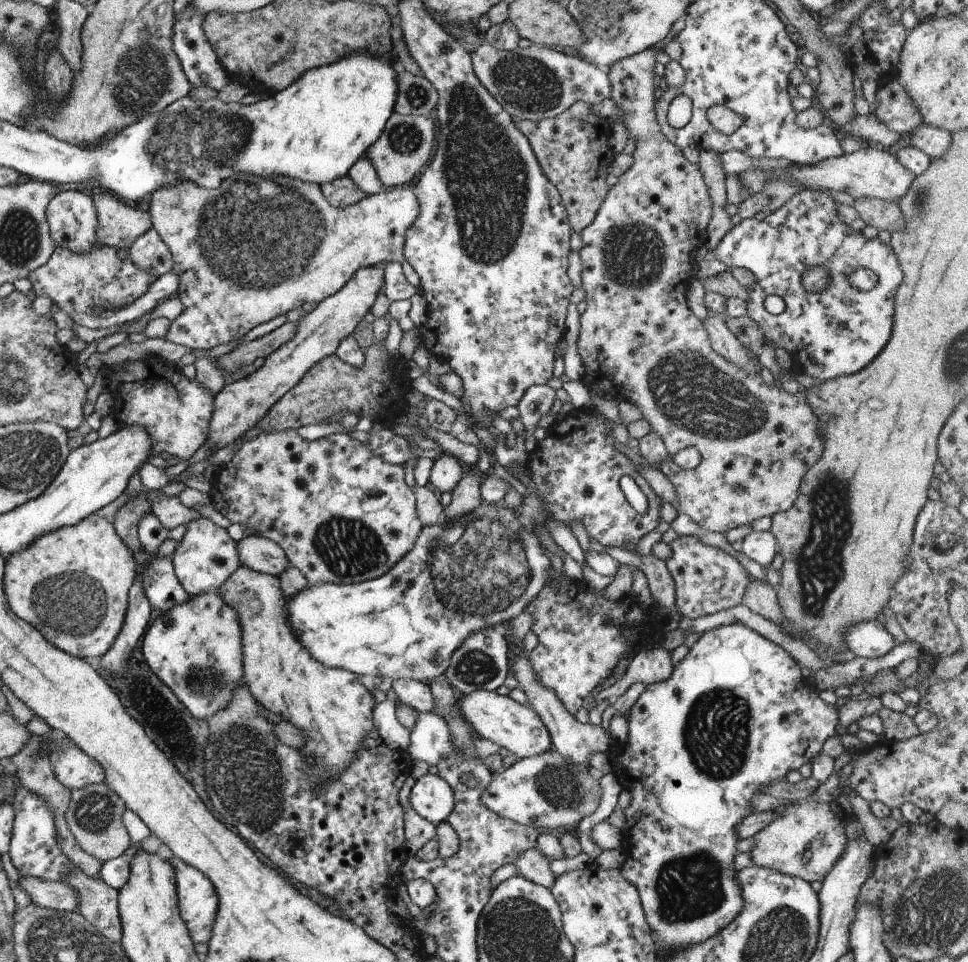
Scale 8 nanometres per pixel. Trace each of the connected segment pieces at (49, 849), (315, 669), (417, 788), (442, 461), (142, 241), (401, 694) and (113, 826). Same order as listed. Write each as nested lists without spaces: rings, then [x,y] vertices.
[[[18,784],[14,788],[10,804],[14,812],[8,849],[11,864],[21,878],[62,882],[63,876],[71,872],[75,866],[57,846],[57,830],[53,824],[53,812],[31,790],[25,790]]]
[[[240,565],[216,590],[223,604],[235,610],[241,628],[242,682],[261,707],[273,714],[279,714],[283,721],[287,720],[305,734],[307,742],[298,748],[297,752],[305,758],[307,764],[317,768],[317,782],[333,780],[341,770],[351,764],[363,738],[374,735],[375,726],[371,722],[371,710],[374,708],[372,694],[351,672],[339,668],[325,668],[321,662],[309,655],[305,646],[301,646],[301,642],[289,628],[287,599],[281,594],[281,586],[276,576],[259,573]]]
[[[428,773],[414,780],[408,802],[413,812],[435,826],[446,821],[454,808],[451,786],[438,775]]]
[[[441,452],[439,458],[432,461],[428,486],[439,494],[451,492],[464,470],[465,466],[460,460],[449,453]]]
[[[152,227],[135,238],[128,250],[128,255],[133,266],[145,270],[147,274],[153,274],[156,278],[171,271],[173,265],[167,246],[161,242],[161,238]]]
[[[399,679],[391,682],[391,690],[396,698],[407,707],[412,707],[418,712],[434,712],[433,698],[430,694],[430,686],[415,680]]]
[[[103,783],[89,784],[79,790],[69,790],[69,803],[65,810],[64,820],[69,833],[81,851],[103,864],[131,849],[129,836],[121,821],[124,810],[119,796]]]

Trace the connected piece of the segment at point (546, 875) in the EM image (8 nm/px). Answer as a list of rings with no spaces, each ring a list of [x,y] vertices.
[[[534,847],[521,852],[511,864],[514,865],[517,875],[550,890],[555,882],[555,876],[549,870],[549,862],[550,859]]]

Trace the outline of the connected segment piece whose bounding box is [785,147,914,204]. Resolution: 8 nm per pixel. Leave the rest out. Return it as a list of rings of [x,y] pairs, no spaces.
[[[870,147],[861,148],[851,154],[841,154],[837,158],[827,158],[811,166],[795,165],[792,169],[786,170],[785,174],[789,180],[793,178],[793,182],[797,182],[799,186],[844,192],[853,199],[873,198],[883,202],[889,200],[895,204],[898,204],[899,198],[909,190],[914,177],[899,164],[896,156]]]

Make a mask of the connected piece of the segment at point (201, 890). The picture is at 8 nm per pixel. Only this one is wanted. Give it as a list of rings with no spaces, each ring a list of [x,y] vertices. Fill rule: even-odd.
[[[179,858],[168,860],[174,871],[177,909],[185,922],[189,938],[195,944],[207,944],[211,938],[213,920],[217,914],[217,894],[205,874],[201,874],[181,862]]]

